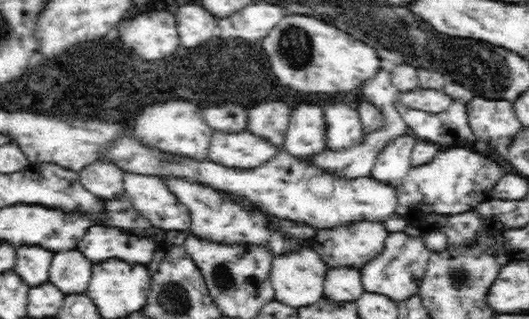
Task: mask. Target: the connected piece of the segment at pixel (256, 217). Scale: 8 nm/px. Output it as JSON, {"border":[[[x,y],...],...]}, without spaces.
{"border":[[[158,174],[157,176],[164,181],[168,190],[171,190],[178,198],[178,201],[188,207],[192,218],[192,226],[186,230],[187,234],[208,236],[214,242],[266,244],[266,246],[270,246],[270,250],[274,254],[290,252],[290,250],[294,250],[294,248],[298,248],[302,244],[300,240],[288,240],[282,234],[274,232],[262,213],[254,212],[254,209],[250,210],[225,200],[220,192],[213,188],[198,182],[192,182],[181,176],[163,176],[163,174]]]}

